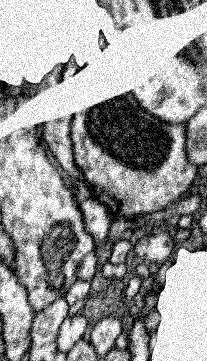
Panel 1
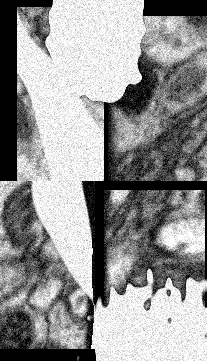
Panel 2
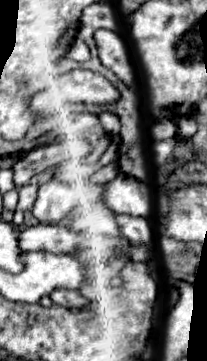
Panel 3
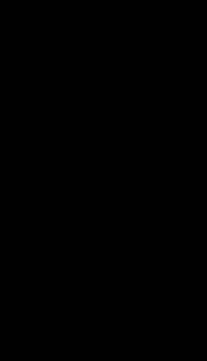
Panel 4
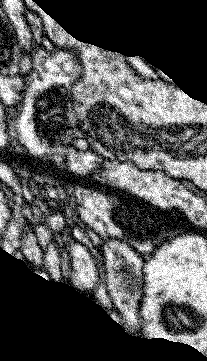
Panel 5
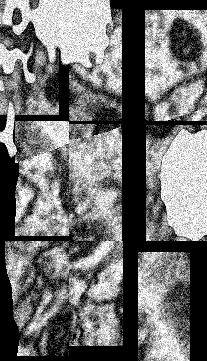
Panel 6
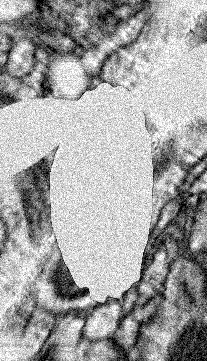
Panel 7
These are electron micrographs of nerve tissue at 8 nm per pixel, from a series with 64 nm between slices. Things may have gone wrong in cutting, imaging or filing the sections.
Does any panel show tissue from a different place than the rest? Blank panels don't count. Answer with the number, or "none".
3

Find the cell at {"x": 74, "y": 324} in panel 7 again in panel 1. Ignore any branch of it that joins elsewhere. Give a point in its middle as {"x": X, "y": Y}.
{"x": 73, "y": 329}

